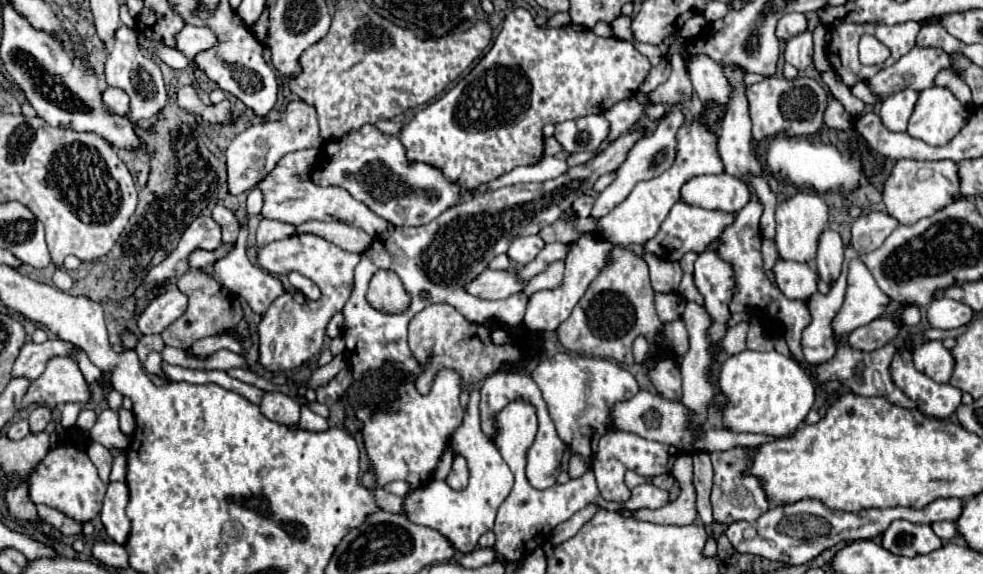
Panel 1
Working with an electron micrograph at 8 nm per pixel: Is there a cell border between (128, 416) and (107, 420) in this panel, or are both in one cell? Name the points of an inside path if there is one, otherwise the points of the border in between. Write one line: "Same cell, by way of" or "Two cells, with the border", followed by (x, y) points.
Two cells, with the border (117, 412), (119, 417), (120, 429), (122, 430), (122, 433), (124, 433), (124, 435), (127, 436)

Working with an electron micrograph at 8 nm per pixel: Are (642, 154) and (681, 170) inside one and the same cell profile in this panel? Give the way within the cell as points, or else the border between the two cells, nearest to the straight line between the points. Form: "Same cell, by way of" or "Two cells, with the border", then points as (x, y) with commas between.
Two cells, with the border (639, 183), (640, 181), (654, 179), (654, 177), (662, 175), (664, 171), (668, 171), (668, 169), (672, 167), (674, 161), (676, 161), (677, 139)

